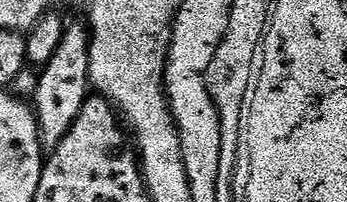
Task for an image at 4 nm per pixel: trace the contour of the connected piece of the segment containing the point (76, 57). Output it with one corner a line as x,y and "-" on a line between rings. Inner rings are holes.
71,21
66,24
53,57
38,72
39,84
33,98
33,110
35,120
39,122
39,140
47,153
61,145
61,139
69,133
73,121
77,121
77,113
81,113
81,105
85,105
92,90
91,32
82,22
79,23

